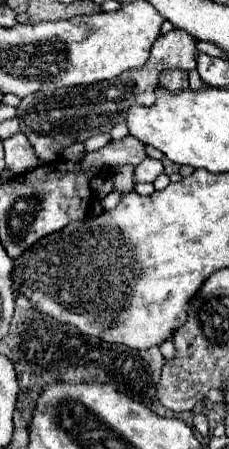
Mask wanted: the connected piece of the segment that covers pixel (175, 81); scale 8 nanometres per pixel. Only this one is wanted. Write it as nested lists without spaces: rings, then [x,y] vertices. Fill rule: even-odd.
[[[164,70],[164,74],[160,74],[160,84],[168,90],[182,90],[188,86],[188,74],[184,70]]]

